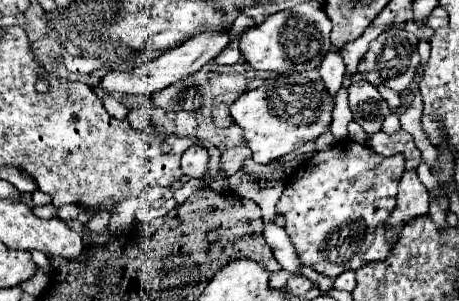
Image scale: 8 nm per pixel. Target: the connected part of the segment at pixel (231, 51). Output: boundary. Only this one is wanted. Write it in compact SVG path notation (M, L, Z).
M234 37L228 47L214 59L214 63L218 65L232 65L232 63L238 63L242 61L242 53L240 53L240 47L238 47L238 37Z

